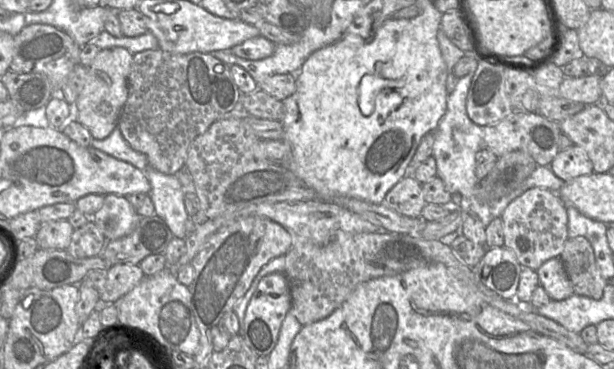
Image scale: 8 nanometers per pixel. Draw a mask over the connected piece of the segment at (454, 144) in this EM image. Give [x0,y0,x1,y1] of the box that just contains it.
[432,71,565,227]

